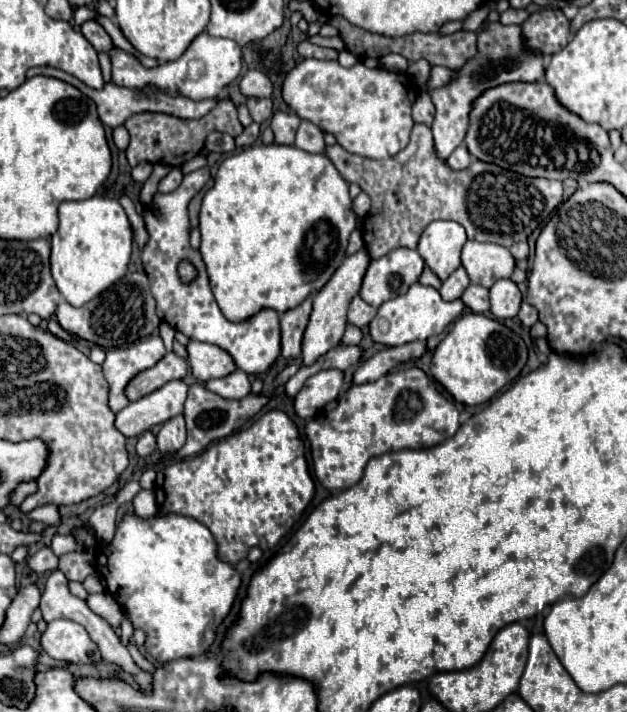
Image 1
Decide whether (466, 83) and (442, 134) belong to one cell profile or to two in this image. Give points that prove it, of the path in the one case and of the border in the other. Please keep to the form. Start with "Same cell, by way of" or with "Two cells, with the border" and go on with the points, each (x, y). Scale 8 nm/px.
Same cell, by way of (448, 122), (445, 129)

